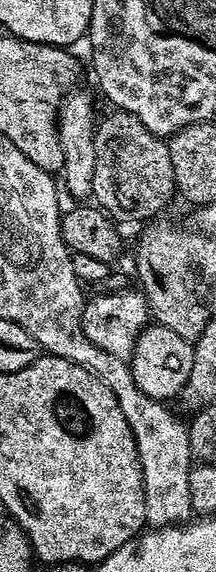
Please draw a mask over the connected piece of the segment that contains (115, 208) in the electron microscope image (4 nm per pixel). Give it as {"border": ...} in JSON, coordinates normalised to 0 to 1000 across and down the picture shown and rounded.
{"border":[[[509,194],[491,206],[477,203],[449,213],[435,250],[444,295],[426,316],[426,344],[532,388],[690,388],[727,381],[727,372],[815,344],[782,252],[685,229],[685,222],[667,222],[667,215],[648,215],[648,208],[606,198]]]}

